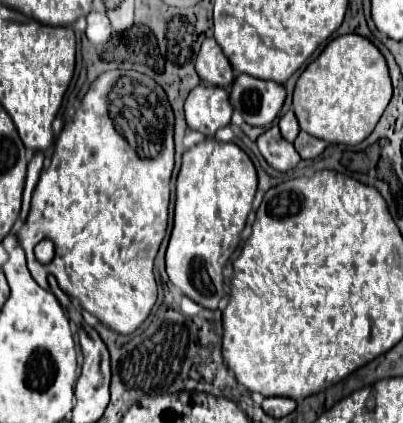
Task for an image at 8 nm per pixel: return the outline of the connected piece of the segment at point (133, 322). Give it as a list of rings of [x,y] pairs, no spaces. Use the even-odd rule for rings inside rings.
[[[108,70],[104,74],[100,74],[92,84],[90,90],[84,94],[80,108],[76,110],[76,114],[72,116],[70,122],[64,124],[62,132],[56,136],[54,142],[54,154],[50,160],[50,166],[42,170],[40,180],[32,192],[32,202],[30,202],[30,212],[26,222],[20,226],[20,230],[16,232],[16,238],[20,242],[20,246],[26,252],[26,262],[28,262],[28,270],[32,274],[32,278],[42,286],[42,288],[50,288],[48,284],[48,274],[54,274],[58,280],[58,286],[62,292],[66,292],[72,298],[78,298],[82,308],[88,310],[90,314],[94,314],[102,324],[106,324],[108,328],[120,332],[120,334],[132,334],[150,314],[156,296],[158,296],[158,288],[156,288],[156,278],[154,278],[154,258],[158,254],[158,248],[166,236],[166,228],[168,228],[168,202],[170,202],[170,178],[172,178],[172,170],[174,170],[174,112],[172,106],[166,98],[166,92],[162,90],[160,84],[156,84],[150,76],[146,74],[138,74],[136,70]],[[40,240],[52,240],[56,246],[56,256],[50,264],[40,264],[34,256],[34,246]]]

